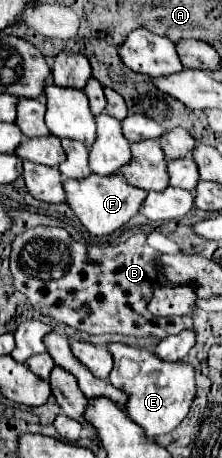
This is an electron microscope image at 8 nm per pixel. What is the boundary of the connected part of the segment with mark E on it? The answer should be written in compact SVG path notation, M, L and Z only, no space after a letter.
M109 343L109 353L113 355L113 369L109 373L109 383L127 395L125 411L127 415L145 429L147 437L157 437L173 431L189 413L195 397L195 371L193 365L183 361L167 363L149 353L147 349L129 347L123 343Z

